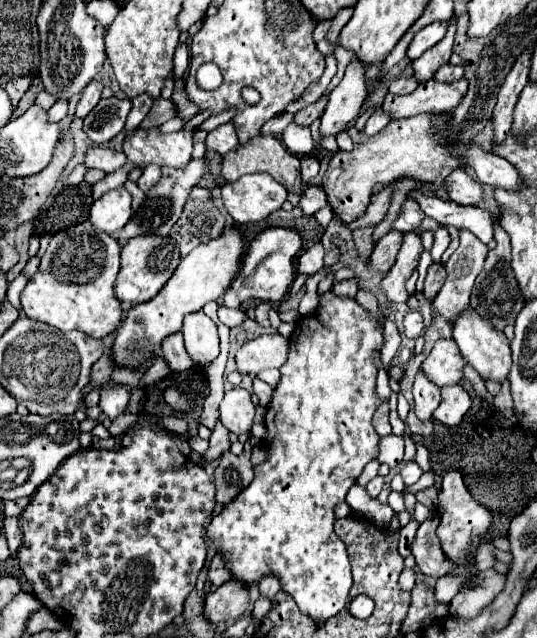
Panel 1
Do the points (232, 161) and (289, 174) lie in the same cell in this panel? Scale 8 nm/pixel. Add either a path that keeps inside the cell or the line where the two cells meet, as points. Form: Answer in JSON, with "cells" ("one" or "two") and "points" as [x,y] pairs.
{"cells":"one","points":[[256,154]]}

